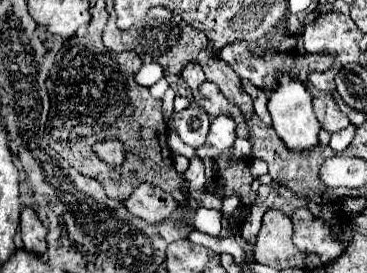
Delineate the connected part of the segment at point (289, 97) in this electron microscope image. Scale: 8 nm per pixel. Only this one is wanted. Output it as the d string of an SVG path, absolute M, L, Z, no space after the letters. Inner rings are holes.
M281 74L279 88L275 92L271 92L267 108L269 108L269 114L273 118L273 128L275 128L277 136L287 144L287 148L303 152L303 150L309 150L313 146L319 146L321 126L319 126L319 120L317 120L313 106L311 106L311 94L297 78Z

